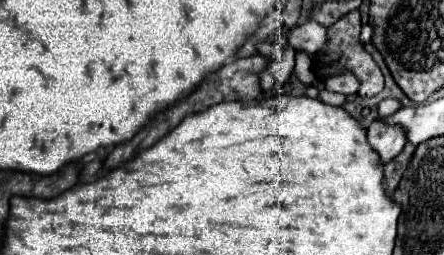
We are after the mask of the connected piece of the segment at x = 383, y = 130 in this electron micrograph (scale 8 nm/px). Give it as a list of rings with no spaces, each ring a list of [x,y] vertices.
[[[375,120],[369,126],[367,136],[369,136],[369,144],[377,148],[383,164],[395,158],[405,146],[405,130],[401,130],[399,124],[387,124],[383,120]]]

